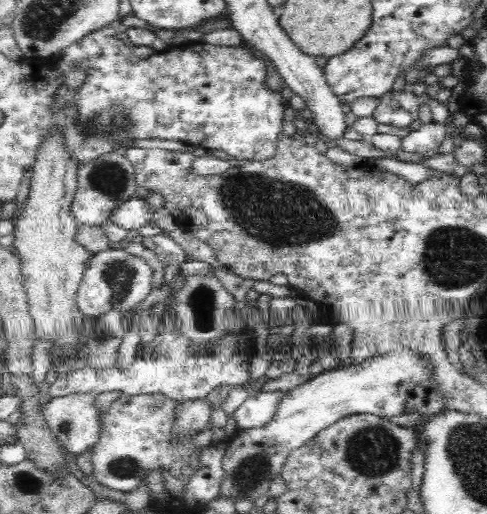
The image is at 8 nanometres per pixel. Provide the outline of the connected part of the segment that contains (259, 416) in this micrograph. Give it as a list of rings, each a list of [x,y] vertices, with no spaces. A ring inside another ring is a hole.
[[[283,391],[277,392],[257,392],[250,395],[240,408],[235,410],[233,420],[239,430],[250,427],[261,427],[262,424],[269,423],[274,408],[282,398]]]

